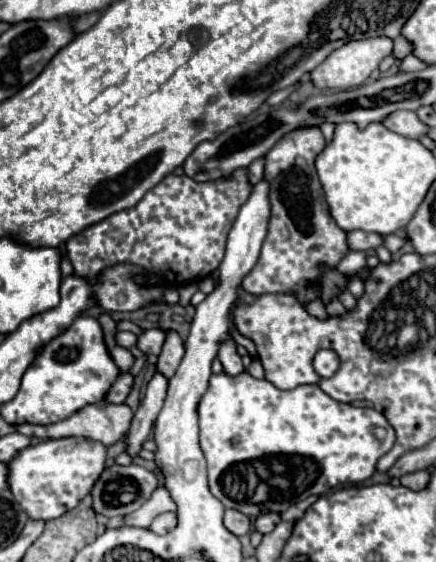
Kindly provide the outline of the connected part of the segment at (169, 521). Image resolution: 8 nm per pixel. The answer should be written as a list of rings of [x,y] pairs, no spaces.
[[[162,513],[152,521],[152,525],[148,529],[158,533],[158,535],[164,535],[164,533],[172,531],[172,527],[176,527],[176,515],[174,513]]]

